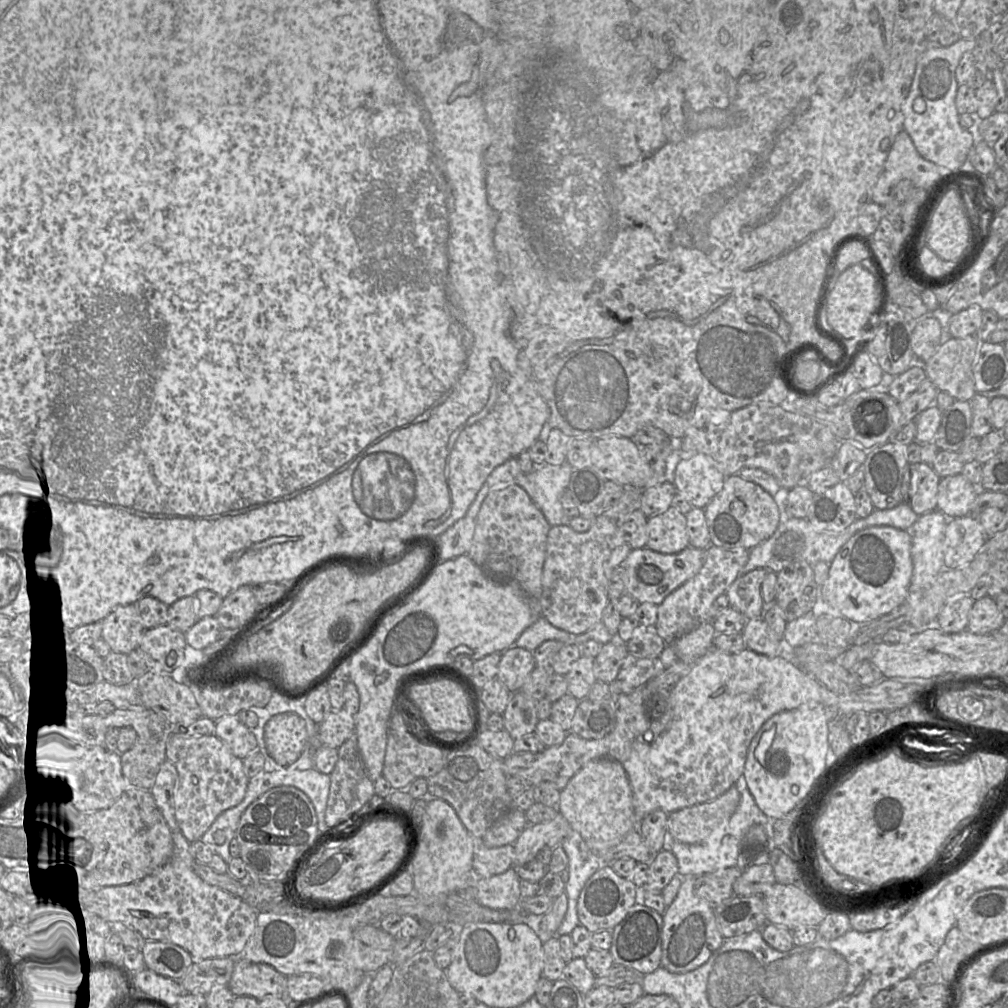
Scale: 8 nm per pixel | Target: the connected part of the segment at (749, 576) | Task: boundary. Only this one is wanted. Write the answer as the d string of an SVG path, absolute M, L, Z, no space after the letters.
M754 569L741 574L725 593L730 606L747 620L762 618L765 605L761 595L761 585L767 572L765 569Z

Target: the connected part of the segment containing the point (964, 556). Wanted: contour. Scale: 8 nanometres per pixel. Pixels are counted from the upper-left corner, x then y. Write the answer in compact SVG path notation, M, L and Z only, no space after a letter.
M977 517L950 519L943 543L944 567L954 570L967 566L984 549L987 539Z

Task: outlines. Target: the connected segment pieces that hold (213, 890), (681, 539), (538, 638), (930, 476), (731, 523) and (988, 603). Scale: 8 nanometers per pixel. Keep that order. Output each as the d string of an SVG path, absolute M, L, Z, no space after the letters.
M173 831L172 838L173 854L164 866L136 882L93 890L89 907L107 922L121 922L139 932L147 941L168 942L185 949L194 960L240 958L254 933L258 912L242 899L204 882L194 871L192 844L181 831Z
M673 506L647 520L646 548L661 554L676 554L689 546L686 516Z
M544 617L538 618L517 638L515 645L531 652L547 640L558 640L563 644L573 643L573 635L554 627Z
M925 463L911 464L909 468L912 470L910 507L918 516L936 510L941 477Z
M738 474L726 477L720 491L703 510L710 546L723 549L750 550L771 537L781 523L781 514L774 498L761 486L742 479Z
M985 596L975 601L969 616L966 631L975 635L985 635L998 631L1005 618L998 610L993 598Z

